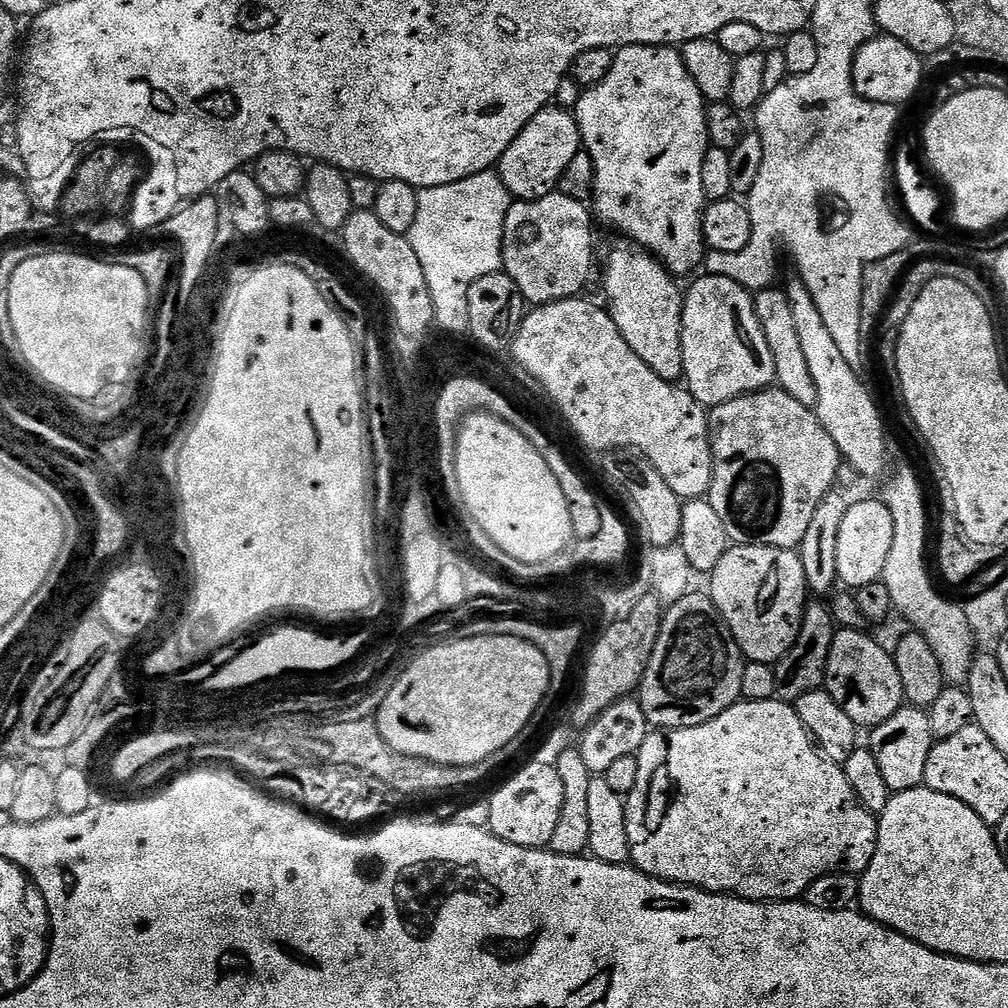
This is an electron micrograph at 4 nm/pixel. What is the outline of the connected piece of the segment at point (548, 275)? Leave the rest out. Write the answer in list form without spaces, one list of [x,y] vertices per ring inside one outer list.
[[[559,190],[537,200],[516,200],[506,214],[504,227],[503,271],[516,283],[529,305],[553,304],[555,300],[570,300],[581,295],[584,283],[592,272],[592,224],[594,216],[583,200],[564,196]]]

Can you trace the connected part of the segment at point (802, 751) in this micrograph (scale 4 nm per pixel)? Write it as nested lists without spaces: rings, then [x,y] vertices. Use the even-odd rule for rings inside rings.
[[[779,698],[770,700],[741,699],[722,714],[718,714],[718,718],[710,718],[710,722],[702,722],[698,726],[690,726],[689,728],[649,731],[648,737],[642,742],[640,751],[636,753],[635,758],[638,762],[638,782],[634,782],[634,790],[628,792],[624,802],[626,806],[626,834],[630,834],[630,842],[632,843],[631,863],[639,872],[645,872],[648,876],[653,876],[659,880],[665,880],[667,884],[687,884],[690,888],[701,888],[707,892],[719,892],[729,896],[737,896],[743,900],[759,900],[761,902],[800,900],[804,895],[804,891],[810,886],[810,882],[822,878],[828,872],[835,872],[843,869],[845,865],[847,871],[853,874],[862,874],[870,866],[870,858],[874,858],[874,850],[876,849],[876,825],[878,823],[877,817],[873,815],[873,813],[867,812],[862,806],[862,802],[858,802],[858,798],[854,794],[854,786],[850,786],[850,782],[846,782],[846,774],[844,773],[843,767],[828,759],[828,757],[816,747],[812,737],[809,736],[808,731],[804,729],[804,723],[798,718],[795,707],[793,707],[791,703],[785,702]]]

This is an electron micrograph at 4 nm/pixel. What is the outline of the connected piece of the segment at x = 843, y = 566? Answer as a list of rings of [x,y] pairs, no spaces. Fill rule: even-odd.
[[[883,499],[849,503],[846,518],[842,518],[842,526],[838,526],[837,581],[845,589],[855,590],[881,579],[886,558],[890,558],[890,546],[894,546],[894,518]]]

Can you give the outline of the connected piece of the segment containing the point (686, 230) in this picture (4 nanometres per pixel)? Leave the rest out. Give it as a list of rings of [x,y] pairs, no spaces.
[[[635,44],[616,52],[614,66],[610,66],[610,74],[606,74],[606,78],[602,78],[602,82],[585,90],[574,109],[576,125],[580,128],[580,143],[583,151],[588,152],[594,162],[592,200],[594,201],[595,219],[599,223],[601,220],[602,223],[609,224],[614,231],[621,232],[628,239],[625,241],[631,242],[635,247],[651,252],[677,278],[683,278],[699,260],[701,263],[706,256],[704,243],[706,197],[702,190],[702,158],[706,158],[710,145],[706,134],[705,107],[704,96],[698,90],[698,86],[694,86],[694,78],[690,78],[690,70],[686,70],[686,62],[675,47],[658,44]]]

